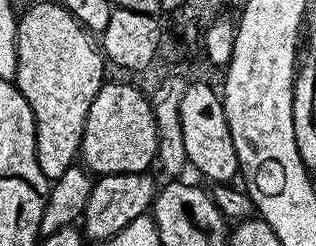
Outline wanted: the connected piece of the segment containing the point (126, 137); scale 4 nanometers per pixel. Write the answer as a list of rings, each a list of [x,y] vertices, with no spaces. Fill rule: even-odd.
[[[103,82],[100,93],[88,109],[88,117],[82,134],[81,162],[95,176],[116,173],[149,172],[158,157],[158,130],[156,117],[150,108],[150,100],[132,82]]]

